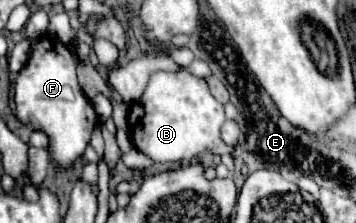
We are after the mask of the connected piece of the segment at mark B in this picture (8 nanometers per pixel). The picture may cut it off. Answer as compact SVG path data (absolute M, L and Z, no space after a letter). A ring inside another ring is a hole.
M180 68L176 72L160 70L156 74L152 74L142 98L130 106L128 130L130 130L134 146L140 152L144 152L146 156L150 156L152 162L168 162L168 164L172 164L172 162L194 162L204 152L212 152L218 156L234 152L234 146L228 146L220 138L220 128L222 128L224 120L226 120L224 106L210 94L204 78L192 76L186 68Z

